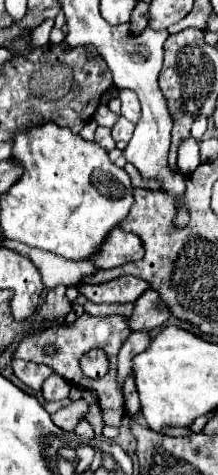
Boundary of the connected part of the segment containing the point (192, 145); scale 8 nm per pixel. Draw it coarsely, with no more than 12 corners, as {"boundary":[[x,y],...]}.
{"boundary":[[191,137],[179,147],[179,169],[193,173],[199,163],[199,143]]}

